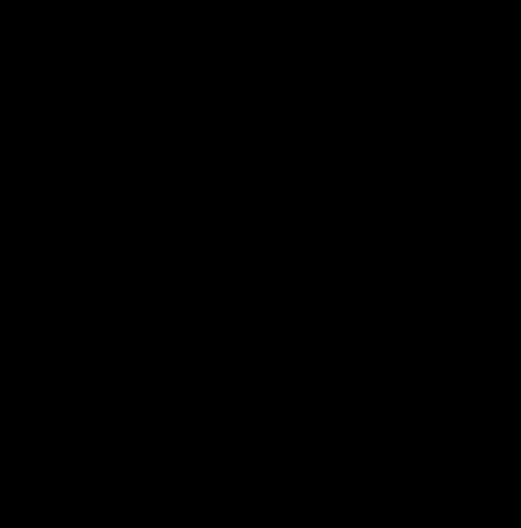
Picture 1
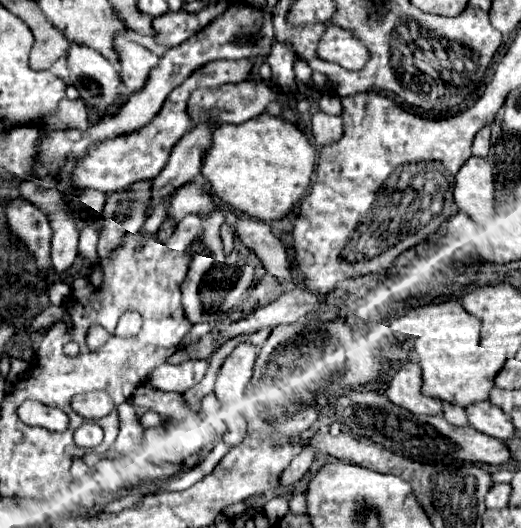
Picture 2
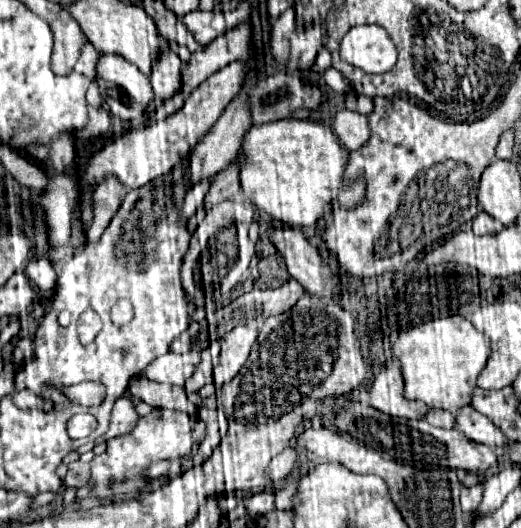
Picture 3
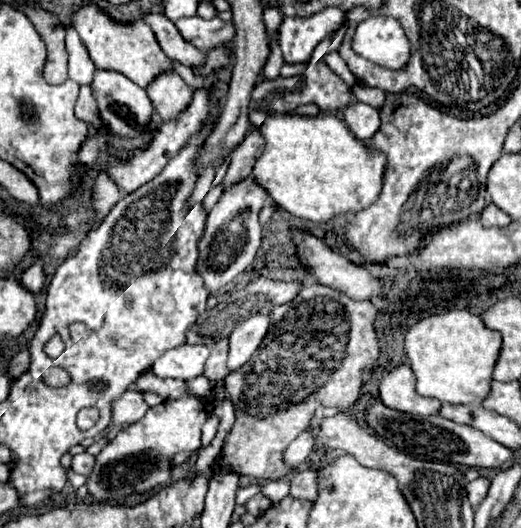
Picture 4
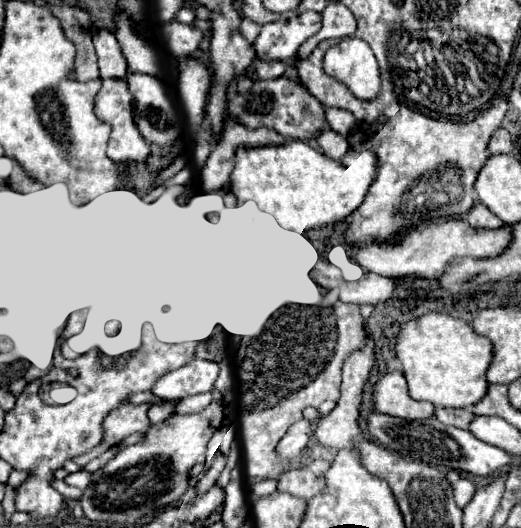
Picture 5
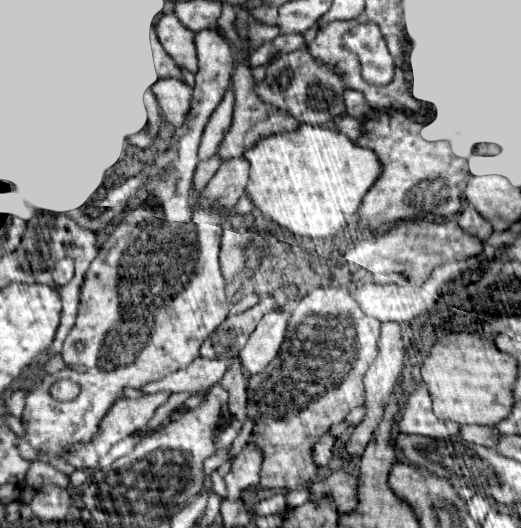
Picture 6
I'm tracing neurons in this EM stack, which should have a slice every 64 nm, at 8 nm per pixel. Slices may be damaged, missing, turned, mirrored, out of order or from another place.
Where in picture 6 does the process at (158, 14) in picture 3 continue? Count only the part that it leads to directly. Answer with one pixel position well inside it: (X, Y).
(175, 39)

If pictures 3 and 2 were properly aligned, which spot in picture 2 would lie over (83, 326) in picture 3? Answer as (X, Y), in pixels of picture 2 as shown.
(89, 337)

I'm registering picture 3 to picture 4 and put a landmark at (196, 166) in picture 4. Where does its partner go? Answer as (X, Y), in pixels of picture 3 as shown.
(204, 158)

